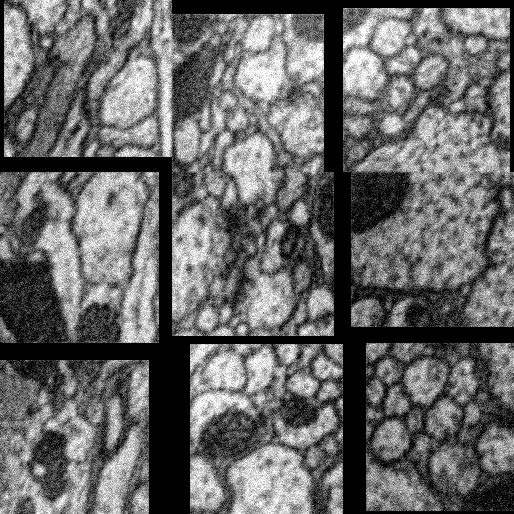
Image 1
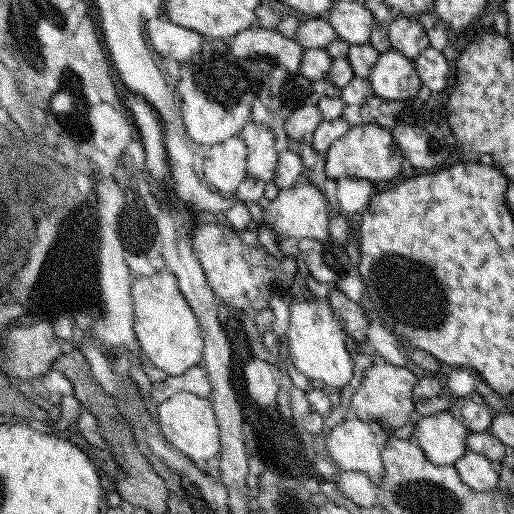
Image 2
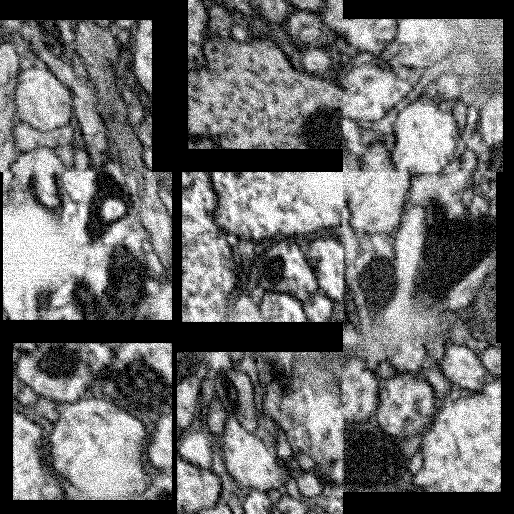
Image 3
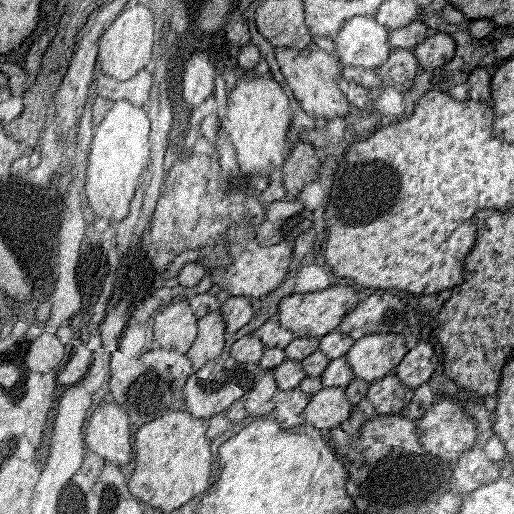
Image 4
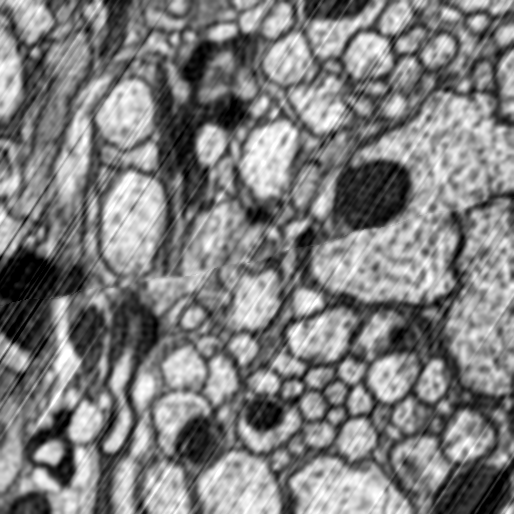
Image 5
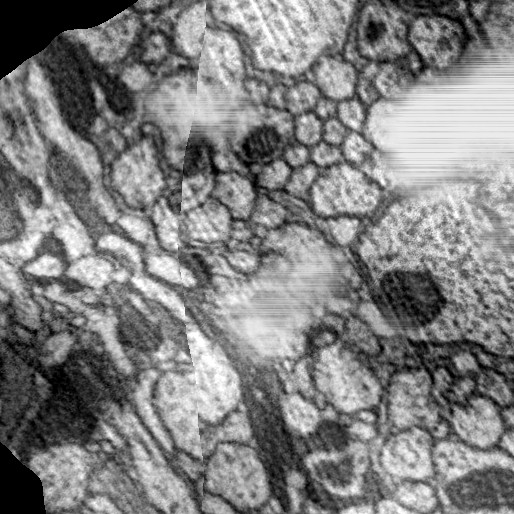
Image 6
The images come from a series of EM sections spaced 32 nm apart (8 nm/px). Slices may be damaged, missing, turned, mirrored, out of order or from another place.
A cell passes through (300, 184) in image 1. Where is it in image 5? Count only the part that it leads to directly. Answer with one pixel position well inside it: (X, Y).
(306, 181)

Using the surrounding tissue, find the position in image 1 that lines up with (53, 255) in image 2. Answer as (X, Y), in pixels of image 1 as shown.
(12, 317)

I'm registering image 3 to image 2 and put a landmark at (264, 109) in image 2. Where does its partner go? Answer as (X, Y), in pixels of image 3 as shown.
(95, 353)

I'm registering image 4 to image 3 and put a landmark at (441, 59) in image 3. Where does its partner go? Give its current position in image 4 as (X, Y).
(261, 36)

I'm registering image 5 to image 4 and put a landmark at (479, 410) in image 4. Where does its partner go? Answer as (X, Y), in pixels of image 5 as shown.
(498, 414)

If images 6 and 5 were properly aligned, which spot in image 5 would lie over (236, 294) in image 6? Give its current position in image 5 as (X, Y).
(168, 286)

